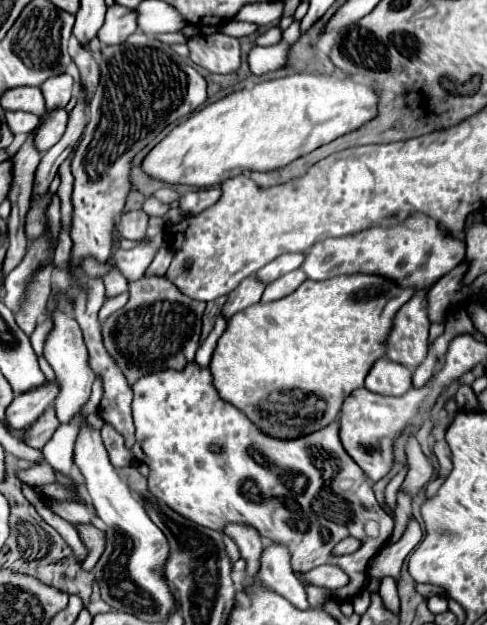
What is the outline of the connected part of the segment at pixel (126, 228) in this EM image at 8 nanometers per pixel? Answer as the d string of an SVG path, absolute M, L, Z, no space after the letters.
M129 211L121 215L117 229L125 239L141 239L141 223L147 223L147 219L143 211Z

